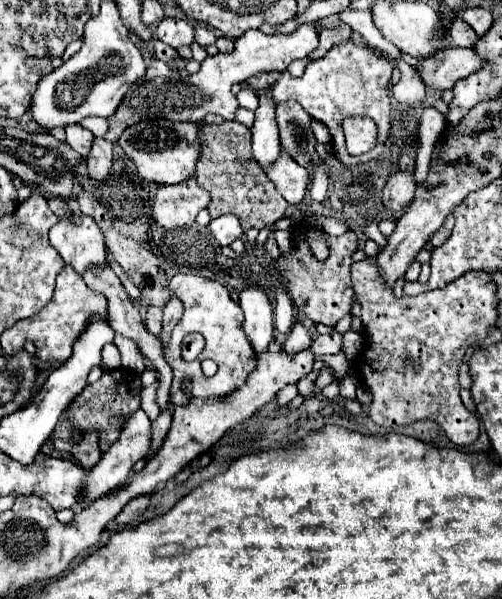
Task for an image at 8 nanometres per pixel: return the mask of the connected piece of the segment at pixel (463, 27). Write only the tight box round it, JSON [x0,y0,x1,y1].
[448,17,478,47]

